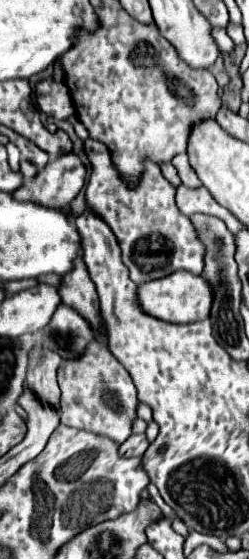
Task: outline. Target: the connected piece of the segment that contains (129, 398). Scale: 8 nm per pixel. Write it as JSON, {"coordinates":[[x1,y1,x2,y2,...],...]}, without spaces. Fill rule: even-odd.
{"coordinates":[[90,342,86,346,86,352,78,358,64,360,58,368,58,384,62,390,62,400,60,400,60,422,64,426,88,430,100,436,106,436,114,442,124,442,132,432,132,420,136,418,136,388,130,380,130,374,126,368,114,360,112,352,100,344,100,342],[104,392,114,394,116,398,116,408,110,404,110,398,104,396]]}

